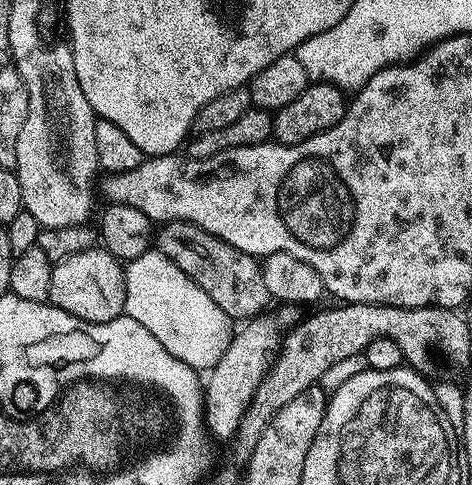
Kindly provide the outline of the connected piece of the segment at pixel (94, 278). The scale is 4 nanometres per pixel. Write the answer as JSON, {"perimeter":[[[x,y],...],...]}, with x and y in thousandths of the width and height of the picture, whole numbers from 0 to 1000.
{"perimeter":[[[212,507],[114,542],[102,623],[186,666],[235,662],[265,647],[265,553],[258,536]]]}

